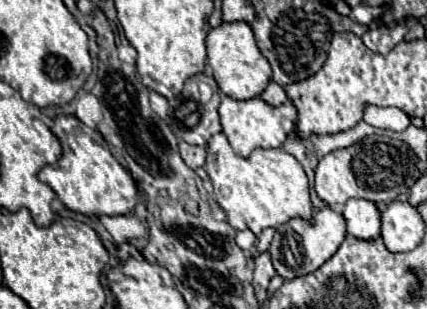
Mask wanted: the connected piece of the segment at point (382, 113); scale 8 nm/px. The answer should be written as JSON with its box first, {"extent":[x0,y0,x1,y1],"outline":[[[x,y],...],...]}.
{"extent":[364,104,410,130],"outline":[[[374,104],[364,106],[364,122],[376,128],[386,128],[386,130],[404,130],[410,124],[408,114],[404,114],[400,108],[380,108]]]}

